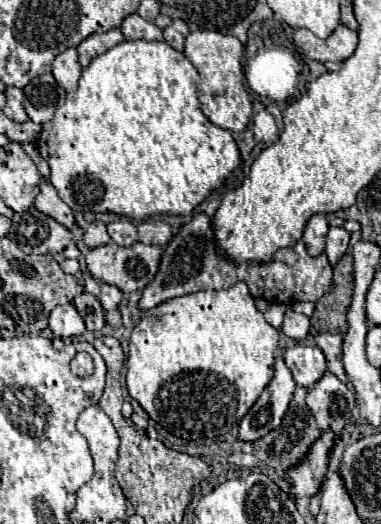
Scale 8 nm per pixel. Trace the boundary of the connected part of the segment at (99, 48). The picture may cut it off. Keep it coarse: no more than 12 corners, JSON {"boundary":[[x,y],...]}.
{"boundary":[[118,28],[90,34],[78,46],[80,64],[124,40]]}

